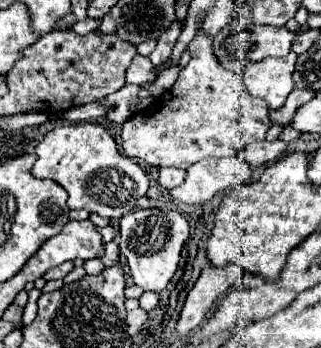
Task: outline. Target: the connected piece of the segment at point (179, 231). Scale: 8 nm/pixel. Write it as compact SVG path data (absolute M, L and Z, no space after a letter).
M134 209L120 219L120 251L128 259L132 279L144 291L160 293L176 273L182 247L190 237L188 221L172 209Z

